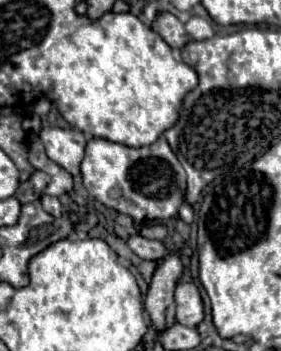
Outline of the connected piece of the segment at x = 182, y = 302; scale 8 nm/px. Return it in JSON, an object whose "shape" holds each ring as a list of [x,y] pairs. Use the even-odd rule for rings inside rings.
{"shape":[[[179,282],[175,288],[177,322],[195,328],[203,320],[203,302],[199,290],[193,282]]]}

